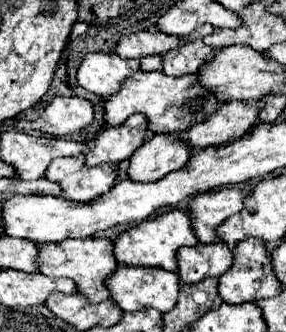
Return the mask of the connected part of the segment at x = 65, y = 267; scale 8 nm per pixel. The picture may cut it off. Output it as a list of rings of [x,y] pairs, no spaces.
[[[84,238],[84,240],[64,240],[64,242],[48,242],[40,248],[38,256],[38,270],[46,276],[64,276],[72,278],[78,286],[78,292],[88,296],[92,304],[108,300],[108,286],[106,278],[114,274],[118,262],[114,258],[114,242],[108,238]]]

